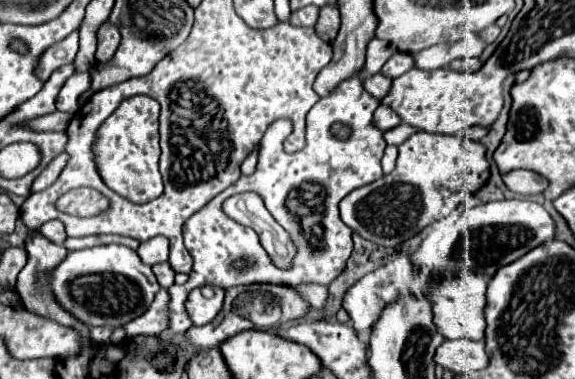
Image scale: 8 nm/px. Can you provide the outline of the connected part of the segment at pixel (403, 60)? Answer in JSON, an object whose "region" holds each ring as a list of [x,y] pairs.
{"region":[[[397,51],[397,53],[383,65],[381,73],[383,73],[385,77],[395,79],[395,77],[407,73],[409,69],[413,69],[413,57],[411,57],[409,53],[399,53],[399,51]]]}

